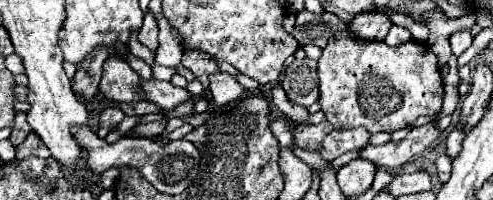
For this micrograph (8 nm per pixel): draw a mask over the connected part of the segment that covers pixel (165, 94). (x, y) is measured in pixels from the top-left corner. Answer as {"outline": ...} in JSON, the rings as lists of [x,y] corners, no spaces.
{"outline":[[[141,80],[141,88],[145,88],[145,92],[153,96],[153,102],[157,102],[167,112],[173,112],[177,106],[181,106],[187,100],[197,104],[199,100],[207,98],[203,94],[191,94],[187,88],[177,88],[171,82],[161,82],[161,80]]]}

